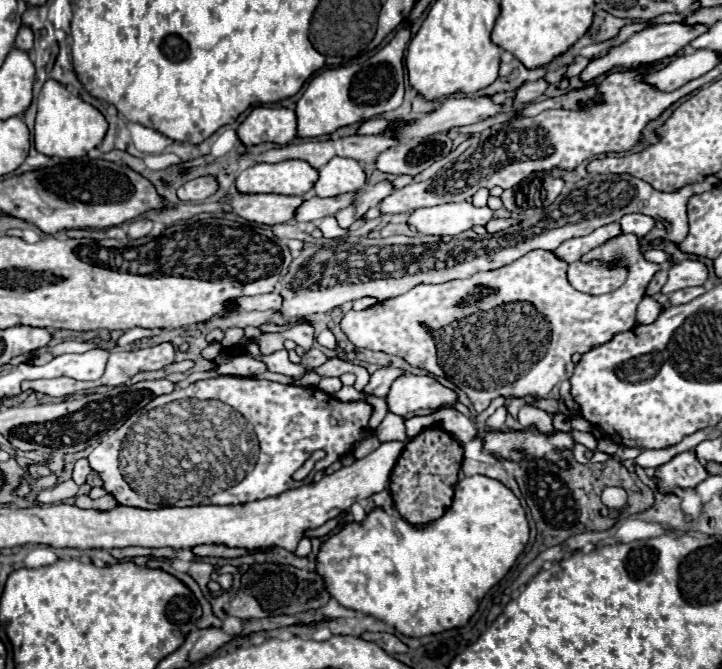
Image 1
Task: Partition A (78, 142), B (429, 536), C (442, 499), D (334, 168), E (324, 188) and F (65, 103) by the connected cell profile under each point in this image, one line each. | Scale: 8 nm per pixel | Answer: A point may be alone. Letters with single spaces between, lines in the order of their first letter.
A F
B
C
D E

